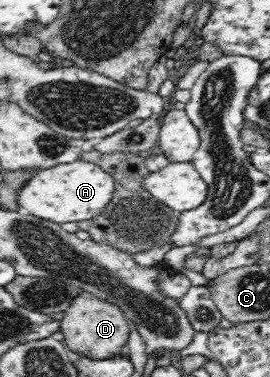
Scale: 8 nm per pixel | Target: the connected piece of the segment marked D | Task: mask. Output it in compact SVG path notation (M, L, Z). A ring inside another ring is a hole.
M81 290L71 300L62 319L60 331L64 335L65 343L74 352L96 360L104 360L123 353L121 350L127 343L129 328L125 312L119 306L94 296L93 293Z

